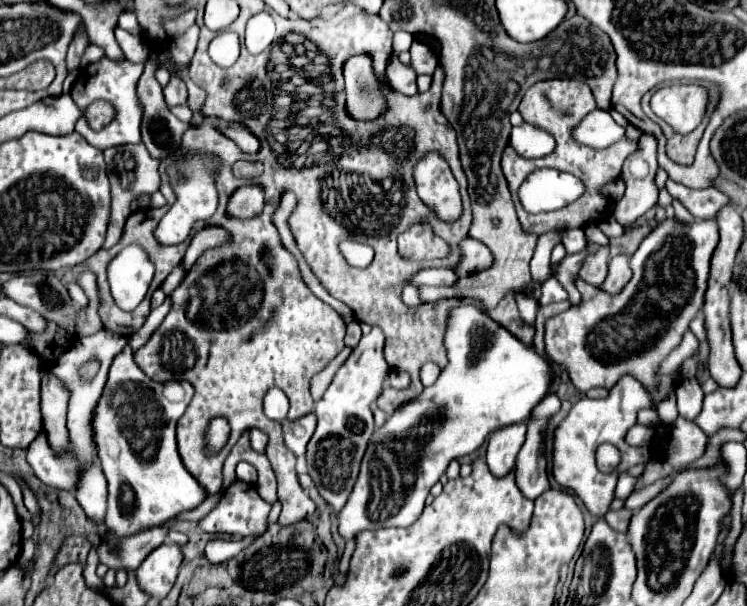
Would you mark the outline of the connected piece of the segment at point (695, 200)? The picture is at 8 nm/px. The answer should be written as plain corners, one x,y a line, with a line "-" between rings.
672,179
666,181
666,189
672,197
680,199
682,205
696,217
696,219
712,219
718,211
730,201
726,195
720,195
716,189
692,189

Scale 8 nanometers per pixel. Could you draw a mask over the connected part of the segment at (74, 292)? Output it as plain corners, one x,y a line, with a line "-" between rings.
66,283
66,287
68,287
68,293
70,293
70,297
72,297
72,301
83,309
88,304
88,298
84,295
84,291
76,285
76,283

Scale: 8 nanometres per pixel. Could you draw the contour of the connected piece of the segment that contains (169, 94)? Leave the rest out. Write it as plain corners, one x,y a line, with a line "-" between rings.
170,75
170,81
168,81
168,85
164,87
164,99
166,99
168,107
184,105
186,99
188,99
188,91
186,91
184,79
180,79
178,75

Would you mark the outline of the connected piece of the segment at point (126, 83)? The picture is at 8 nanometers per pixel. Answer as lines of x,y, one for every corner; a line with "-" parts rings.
102,57
96,63
90,63
88,67
82,67
78,73
78,79
74,81
72,87
72,99
78,105
80,111
86,111
94,101
108,101
114,107
114,119
100,131
94,131
88,123
86,117
80,117
76,121
76,131
94,147
98,149
108,149
108,147
116,147
116,145
130,145
130,143
140,143
138,139
138,131
140,131
140,121
142,121
142,113
140,113
140,103
136,97
136,83
142,75
142,65
140,63
132,63
132,61
114,61
108,57

